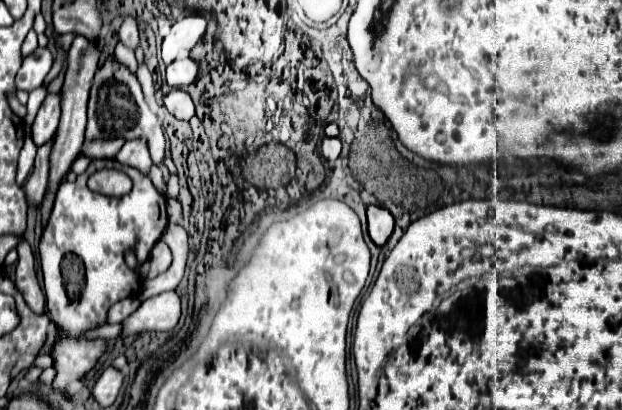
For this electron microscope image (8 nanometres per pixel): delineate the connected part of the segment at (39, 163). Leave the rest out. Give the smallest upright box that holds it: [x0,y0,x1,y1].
[23,137,55,205]

